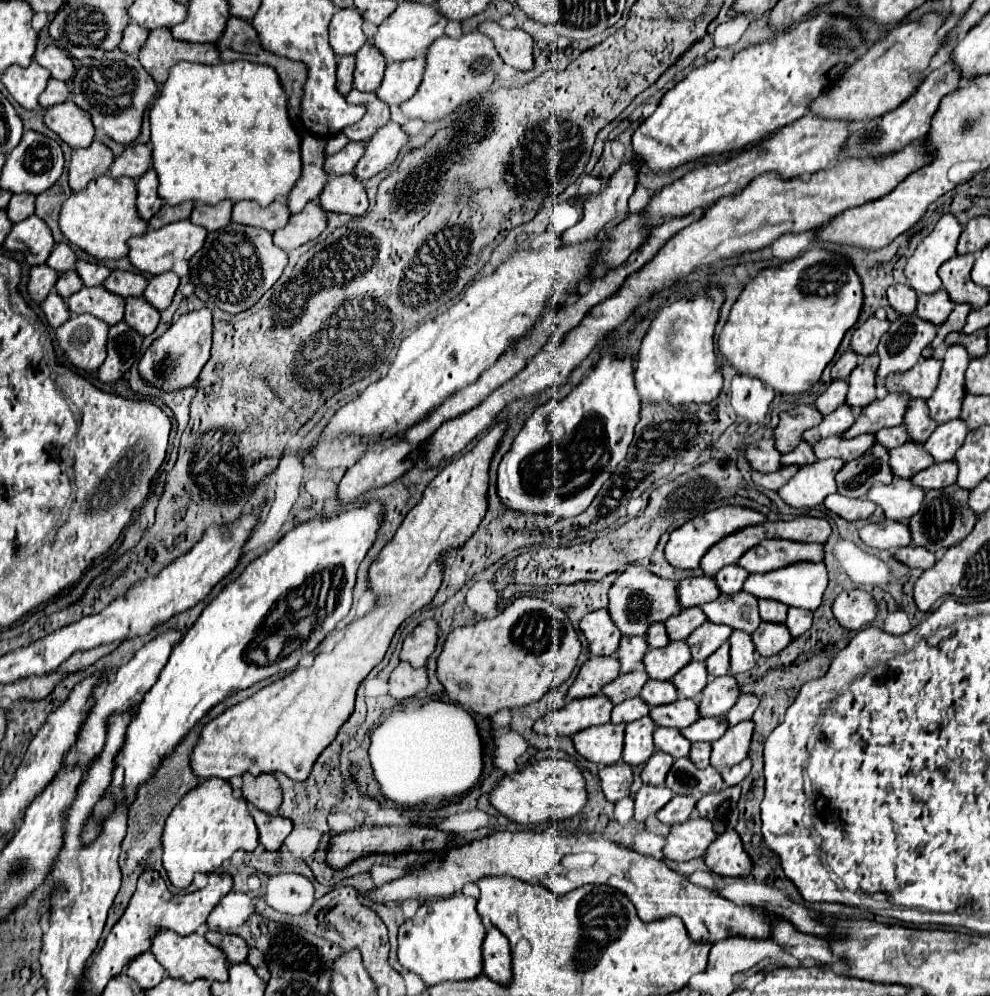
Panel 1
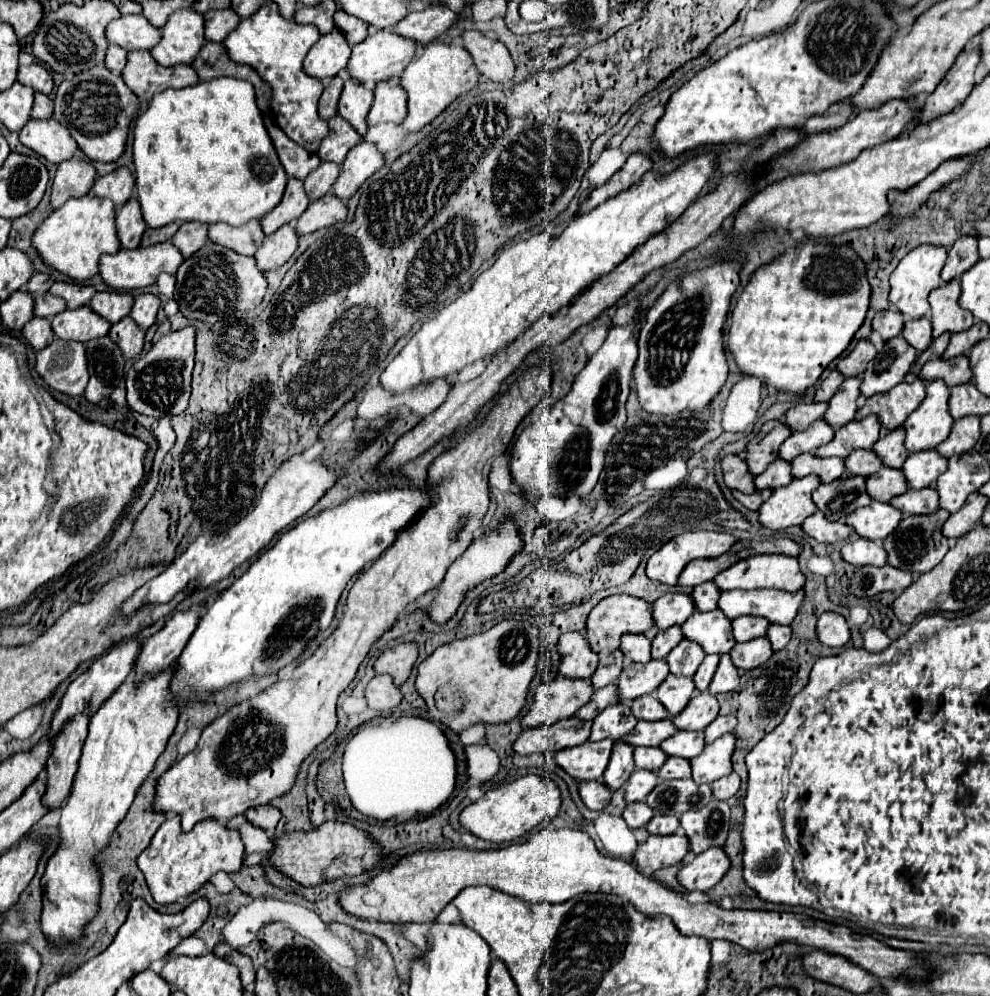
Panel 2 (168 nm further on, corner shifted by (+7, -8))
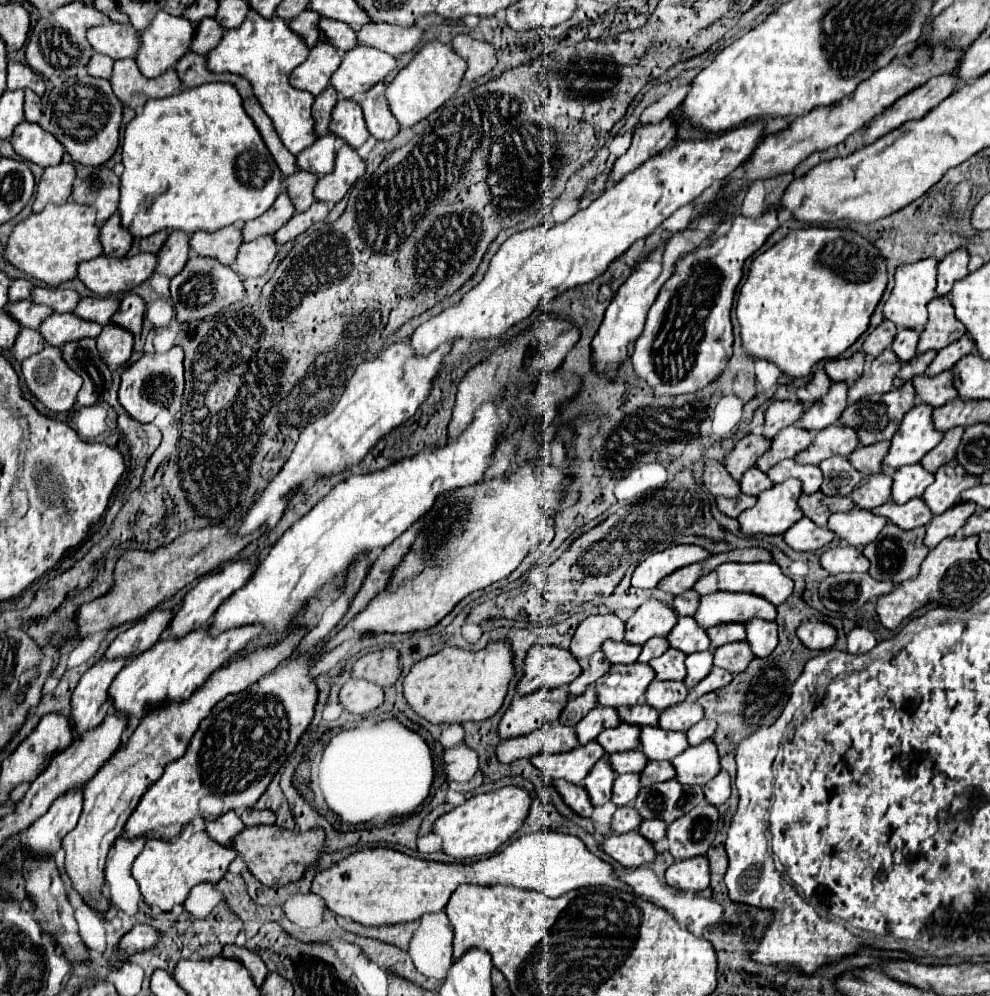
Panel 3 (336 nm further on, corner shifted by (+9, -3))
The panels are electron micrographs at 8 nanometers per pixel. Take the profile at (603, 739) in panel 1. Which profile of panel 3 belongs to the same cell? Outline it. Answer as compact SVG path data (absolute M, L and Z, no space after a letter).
M589 741L585 745L577 745L567 753L535 755L531 761L549 779L565 779L569 783L581 785L581 781L587 777L587 773L601 759L603 753L605 751L597 741Z

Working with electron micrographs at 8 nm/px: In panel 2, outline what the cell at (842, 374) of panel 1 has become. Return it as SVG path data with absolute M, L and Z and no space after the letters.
M833 370L833 372L821 382L821 386L819 386L821 392L815 392L815 402L829 402L831 396L839 390L841 382L843 382L843 376L841 376L837 370Z

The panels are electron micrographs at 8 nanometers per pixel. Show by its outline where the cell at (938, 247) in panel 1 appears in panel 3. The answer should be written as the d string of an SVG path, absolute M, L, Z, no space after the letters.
M919 259L915 263L903 263L895 271L895 287L885 303L885 317L897 327L909 327L921 331L927 323L927 303L937 295L937 259Z

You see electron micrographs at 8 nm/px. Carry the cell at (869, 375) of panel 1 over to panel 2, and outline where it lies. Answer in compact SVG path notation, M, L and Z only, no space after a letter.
M861 376L843 380L839 392L829 400L829 408L823 418L829 426L841 428L855 418L855 412L857 412L855 400L859 398L859 386L861 386Z

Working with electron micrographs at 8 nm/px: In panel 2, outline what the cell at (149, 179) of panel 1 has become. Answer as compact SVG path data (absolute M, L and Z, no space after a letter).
M131 198L121 210L117 210L117 238L121 242L121 248L133 250L141 242L141 234L145 232L145 222L141 220L141 206L135 198Z

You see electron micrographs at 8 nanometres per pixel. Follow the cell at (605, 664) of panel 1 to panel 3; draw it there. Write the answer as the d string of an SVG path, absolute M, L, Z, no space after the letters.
M539 689L525 697L515 697L499 723L501 739L519 737L535 731L539 725L559 719L569 697L565 689Z

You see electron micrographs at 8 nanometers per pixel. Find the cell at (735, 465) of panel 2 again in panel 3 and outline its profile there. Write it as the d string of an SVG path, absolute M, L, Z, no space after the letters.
M707 459L705 461L705 473L703 473L703 485L715 495L727 495L727 497L737 497L741 493L741 487L735 479L731 479L729 471L721 461Z

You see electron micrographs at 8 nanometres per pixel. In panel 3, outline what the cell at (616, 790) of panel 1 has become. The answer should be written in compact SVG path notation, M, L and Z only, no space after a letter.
M557 779L557 781L549 781L549 783L553 783L553 785L557 787L557 791L563 795L565 803L567 803L573 811L577 811L577 813L583 815L583 817L591 817L593 805L591 805L591 797L589 797L589 793L587 793L585 787L567 783L565 779Z

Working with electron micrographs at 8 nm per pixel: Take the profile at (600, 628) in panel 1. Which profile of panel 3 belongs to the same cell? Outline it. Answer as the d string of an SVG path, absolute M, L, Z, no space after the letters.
M535 645L527 653L525 677L517 685L517 693L527 695L541 687L563 687L579 675L581 665L569 649L559 645Z

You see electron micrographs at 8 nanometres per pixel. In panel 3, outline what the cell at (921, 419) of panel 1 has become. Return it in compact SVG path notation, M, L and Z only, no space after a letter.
M881 441L881 443L875 443L875 445L867 445L867 447L857 447L853 453L851 453L851 463L855 469L859 469L861 473L865 475L875 475L881 471L883 467L883 459L889 451L889 441Z

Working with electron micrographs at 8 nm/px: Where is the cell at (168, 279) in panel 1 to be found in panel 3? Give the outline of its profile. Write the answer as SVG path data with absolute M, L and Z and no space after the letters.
M127 293L121 299L121 307L111 321L129 329L133 335L139 335L143 327L143 317L145 317L145 301L135 293Z

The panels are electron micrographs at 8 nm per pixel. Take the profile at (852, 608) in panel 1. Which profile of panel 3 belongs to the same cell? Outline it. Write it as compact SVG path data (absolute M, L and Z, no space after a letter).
M809 619L799 625L797 631L801 643L809 649L831 649L837 641L837 629L825 621Z

